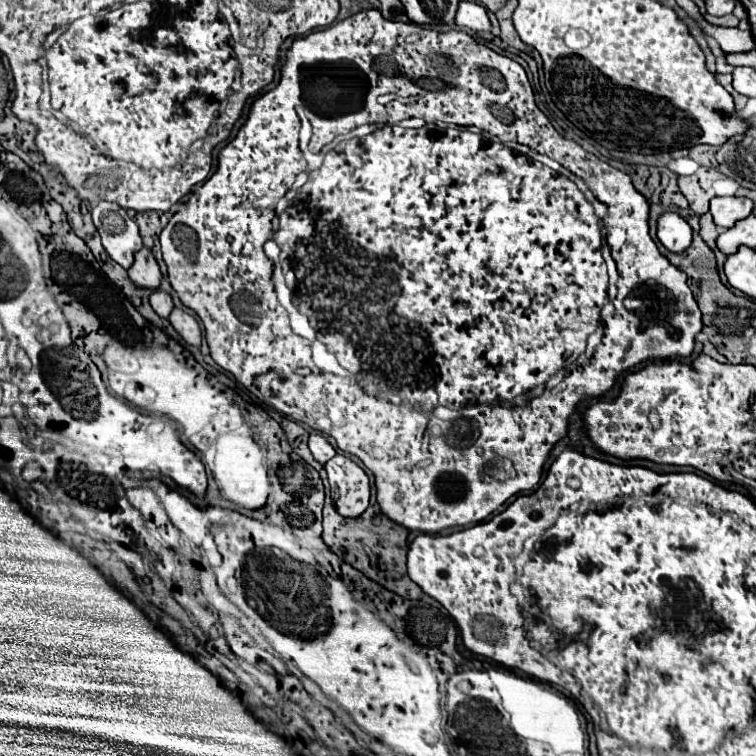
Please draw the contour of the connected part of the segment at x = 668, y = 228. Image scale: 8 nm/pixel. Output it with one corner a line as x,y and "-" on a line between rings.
664,213
658,219
658,239
672,253
684,253
692,245
692,227
674,213

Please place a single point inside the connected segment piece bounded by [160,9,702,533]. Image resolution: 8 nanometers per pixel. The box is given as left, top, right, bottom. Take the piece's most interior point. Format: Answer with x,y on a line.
498,289

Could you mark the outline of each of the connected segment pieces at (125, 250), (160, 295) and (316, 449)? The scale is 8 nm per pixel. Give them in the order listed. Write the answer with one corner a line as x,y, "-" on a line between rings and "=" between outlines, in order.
100,201
92,209
92,221
110,259
120,263
124,269
130,269
134,263
134,253
142,249
142,237
136,221
128,217
126,209
108,201
=
154,291
150,295
150,305
154,307
154,311
160,315
160,317
168,317
174,309
174,303
172,303
172,297
170,293
164,293
164,291
=
312,433
308,445
310,445
310,451
312,451
314,459
316,459
318,463
322,463
322,465
326,465
326,463
336,455
336,449
334,449
320,433

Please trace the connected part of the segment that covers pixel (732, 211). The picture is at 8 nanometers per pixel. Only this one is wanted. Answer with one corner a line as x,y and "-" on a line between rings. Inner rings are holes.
714,197
710,201
710,213
714,223
722,229
732,227
736,221
748,217
754,209
754,201
748,197

